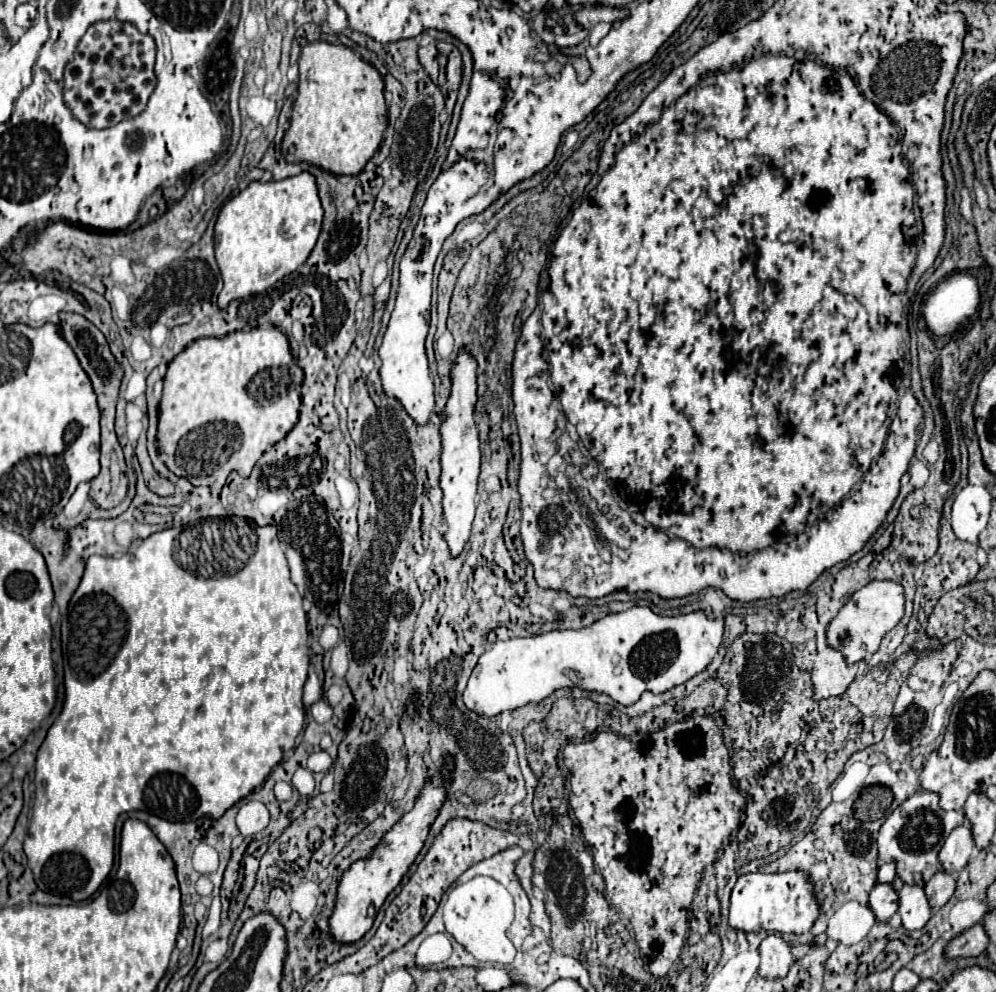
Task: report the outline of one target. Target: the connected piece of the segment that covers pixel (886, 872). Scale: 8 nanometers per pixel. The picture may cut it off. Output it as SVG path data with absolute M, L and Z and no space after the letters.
M883 863L881 867L879 867L879 877L877 877L877 881L879 883L891 883L893 879L895 879L895 863Z

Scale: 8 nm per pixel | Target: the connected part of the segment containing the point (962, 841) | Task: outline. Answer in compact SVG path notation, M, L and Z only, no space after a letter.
M969 825L955 827L939 851L939 861L947 873L961 871L967 865L973 849L975 849L975 843L971 841Z

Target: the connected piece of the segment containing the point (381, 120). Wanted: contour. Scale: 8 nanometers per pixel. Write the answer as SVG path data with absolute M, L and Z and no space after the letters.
M325 41L305 45L299 57L299 95L291 127L281 141L285 161L307 161L335 175L357 175L383 141L387 127L383 87L379 71L349 47Z

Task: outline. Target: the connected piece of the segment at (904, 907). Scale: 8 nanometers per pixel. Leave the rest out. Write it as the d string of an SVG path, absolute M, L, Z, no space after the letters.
M903 885L903 889L899 891L899 915L903 921L903 927L907 931L919 931L927 925L927 921L931 919L931 907L929 901L923 893L923 887L919 885Z

